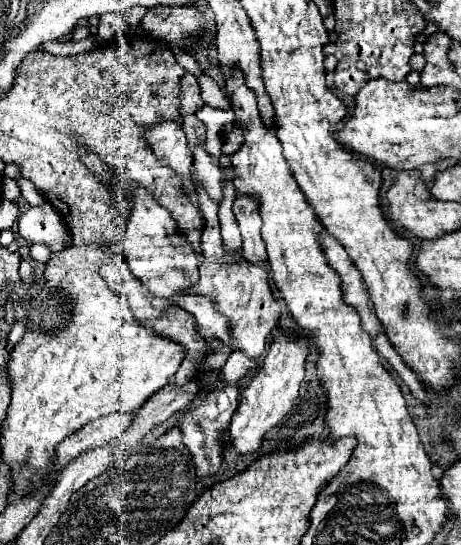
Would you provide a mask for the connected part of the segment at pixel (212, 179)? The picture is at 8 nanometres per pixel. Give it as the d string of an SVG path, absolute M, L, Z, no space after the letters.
M204 145L194 147L194 169L196 169L196 179L206 189L206 193L212 199L222 201L222 173L220 173L220 165L218 165L218 161L214 157L210 157L204 151Z

